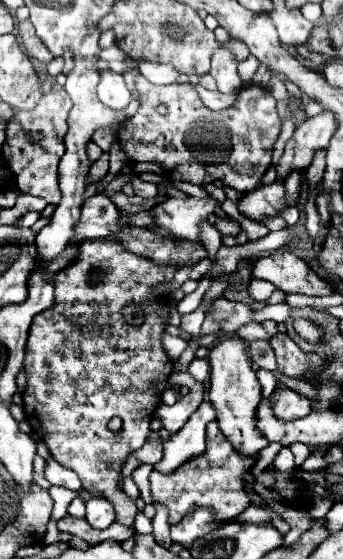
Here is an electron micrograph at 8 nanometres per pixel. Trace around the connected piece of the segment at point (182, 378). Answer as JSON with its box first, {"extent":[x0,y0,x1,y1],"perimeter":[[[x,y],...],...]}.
{"extent":[157,371,205,433],"perimeter":[[[187,371],[174,372],[168,379],[168,382],[174,386],[176,384],[185,385],[189,388],[189,393],[183,395],[175,405],[159,405],[157,409],[157,417],[163,419],[163,427],[169,433],[177,433],[189,419],[189,415],[201,405],[203,397],[205,397],[205,387],[193,379]]]}

